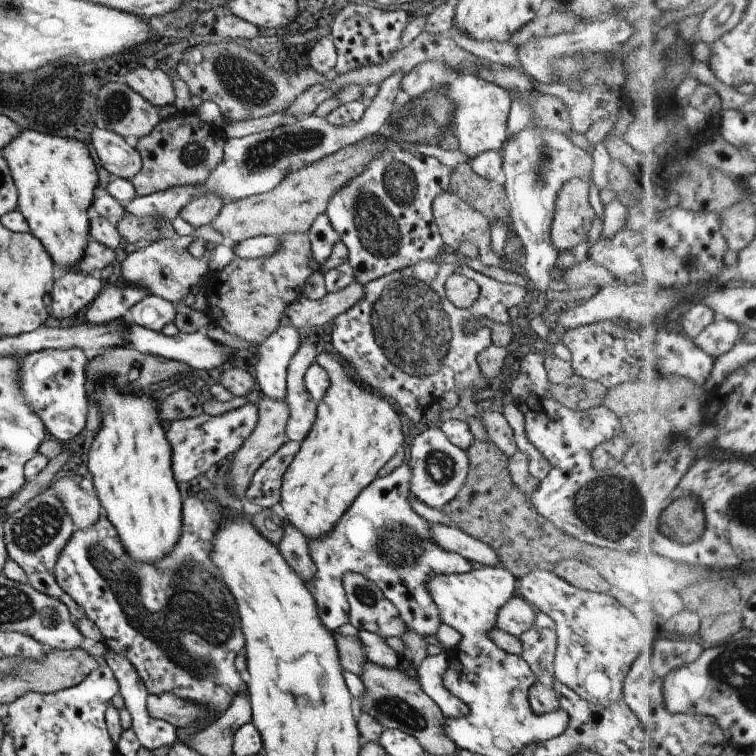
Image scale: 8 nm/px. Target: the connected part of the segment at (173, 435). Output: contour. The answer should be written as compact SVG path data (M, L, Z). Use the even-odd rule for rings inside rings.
M253 401L222 414L203 412L197 417L172 422L167 430L167 439L172 447L172 468L176 482L190 482L219 460L226 462L256 428L258 419L259 410Z

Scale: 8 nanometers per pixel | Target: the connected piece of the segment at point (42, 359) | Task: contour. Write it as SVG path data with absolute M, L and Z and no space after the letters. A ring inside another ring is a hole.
M78 347L69 349L44 349L28 353L21 363L19 385L25 401L39 414L48 436L58 440L72 440L86 428L86 415L89 413L87 396L86 368L89 359Z

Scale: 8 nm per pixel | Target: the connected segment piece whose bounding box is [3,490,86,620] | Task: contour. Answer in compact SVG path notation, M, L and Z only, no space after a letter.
M50 490L35 496L26 502L18 512L3 521L8 556L26 572L28 584L38 592L58 599L66 605L71 616L80 620L86 617L84 610L72 600L68 593L60 588L53 573L58 555L68 539L73 536L75 529L72 519L66 514L64 505Z

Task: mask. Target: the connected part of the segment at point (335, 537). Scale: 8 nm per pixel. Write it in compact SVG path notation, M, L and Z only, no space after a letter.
M404 463L386 476L376 477L364 490L360 491L360 494L356 496L354 502L344 511L328 534L307 540L309 555L317 569L311 579L305 580L305 585L308 592L314 597L322 624L334 634L340 626L349 622L348 598L345 597L344 585L341 582L343 574L358 573L372 581L374 585L380 587L383 595L397 608L404 624L406 624L407 632L400 637L405 642L402 656L418 668L427 655L426 645L428 643L424 641L424 636L435 635L438 627L442 624L438 607L428 590L429 580L436 575L467 573L475 565L459 554L444 550L431 537L432 524L424 517L420 517L410 505L411 478L410 465Z

